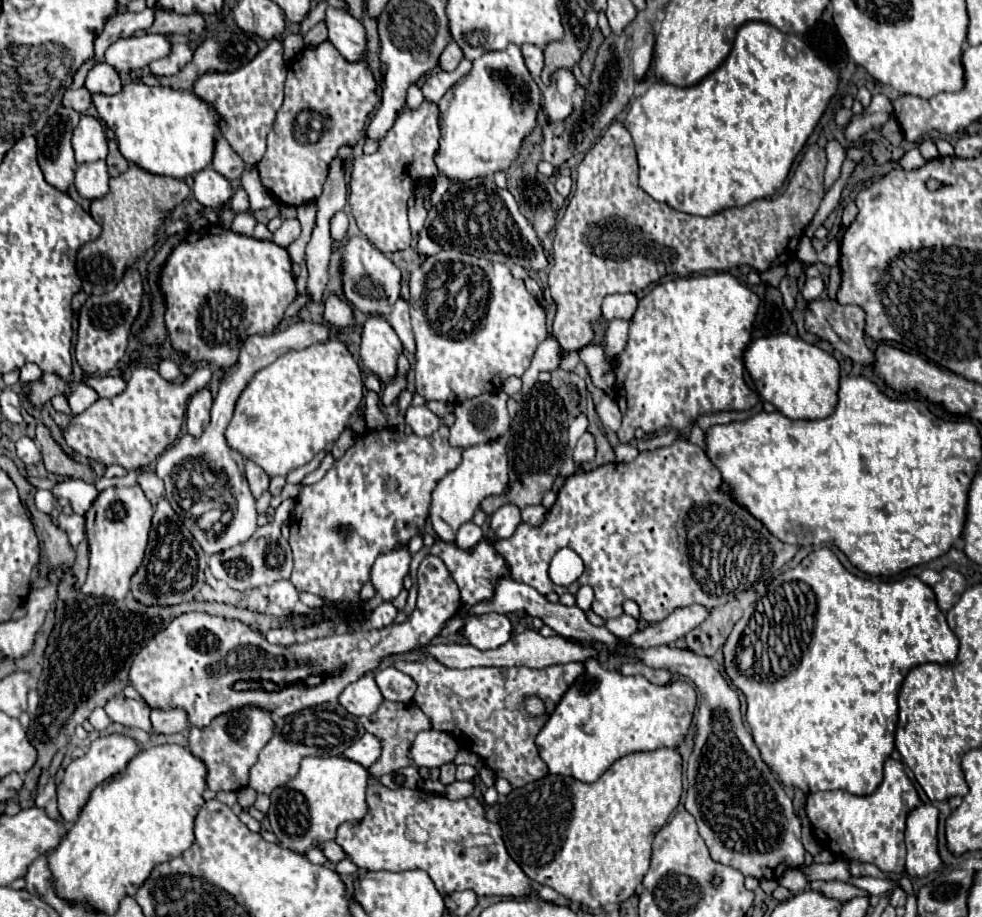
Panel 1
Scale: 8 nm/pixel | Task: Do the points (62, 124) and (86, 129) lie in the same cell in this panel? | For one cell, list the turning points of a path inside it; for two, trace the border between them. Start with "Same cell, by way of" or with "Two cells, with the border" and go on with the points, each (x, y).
Two cells, with the border (78, 165), (74, 157), (73, 147), (71, 144), (71, 136), (73, 130), (77, 127), (77, 124), (79, 124), (79, 120), (81, 119), (82, 115)

